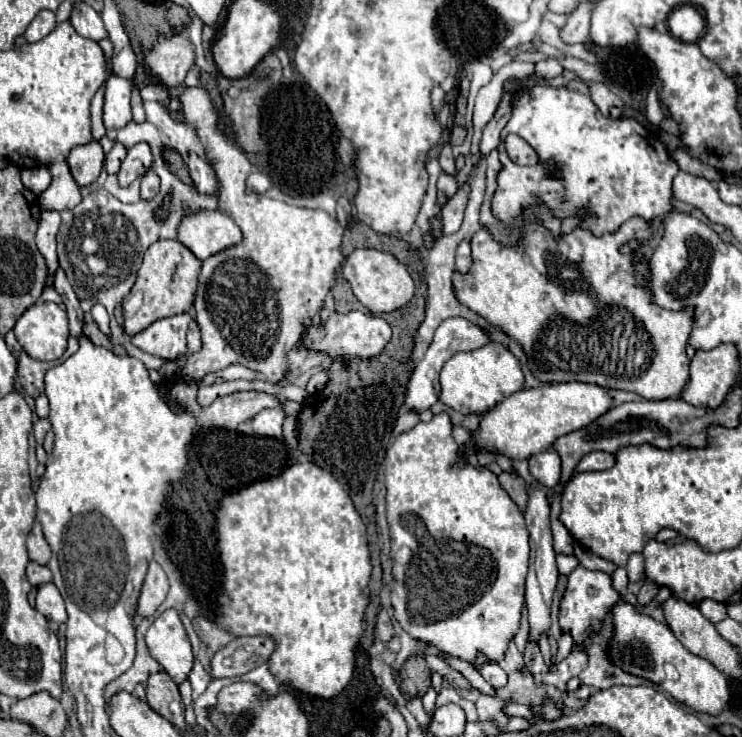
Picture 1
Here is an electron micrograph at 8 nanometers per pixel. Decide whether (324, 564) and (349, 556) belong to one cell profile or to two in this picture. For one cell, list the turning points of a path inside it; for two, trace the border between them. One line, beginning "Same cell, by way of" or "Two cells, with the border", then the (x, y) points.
Same cell, by way of (344, 553)

